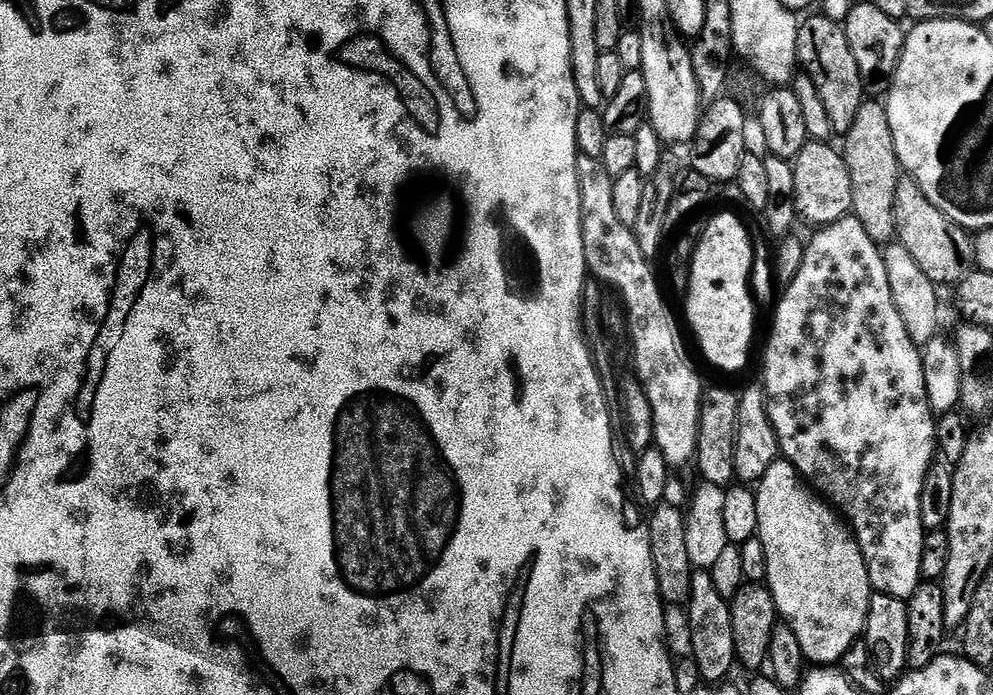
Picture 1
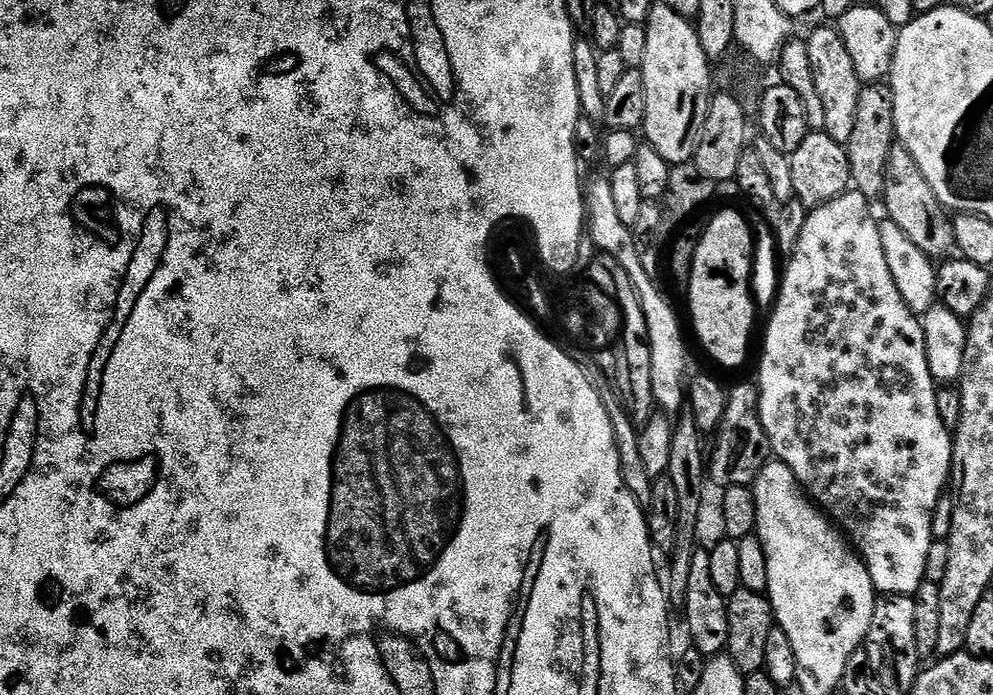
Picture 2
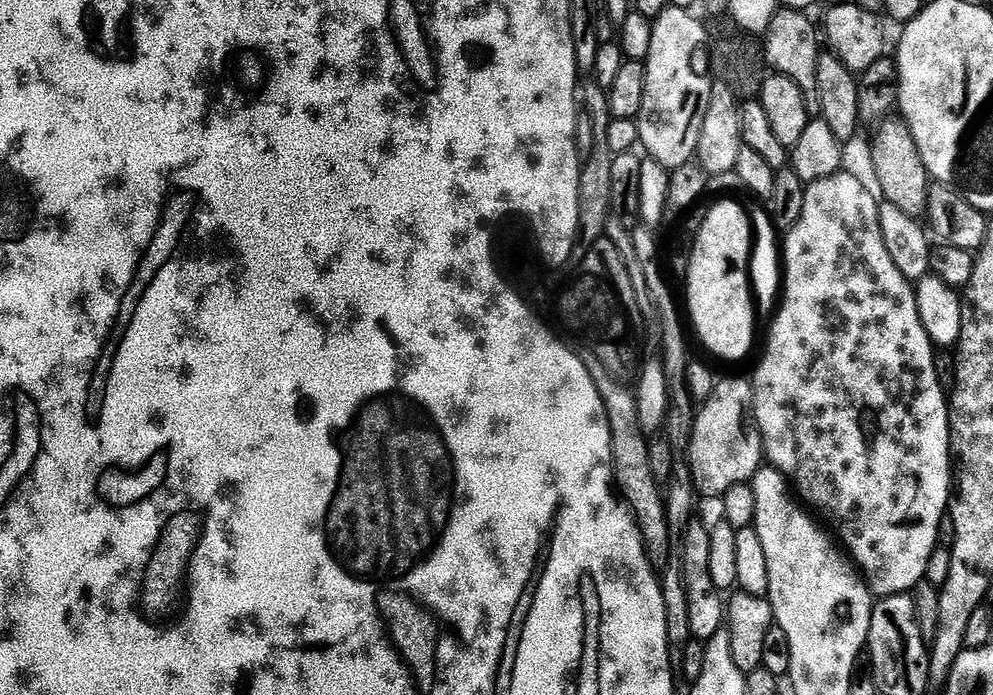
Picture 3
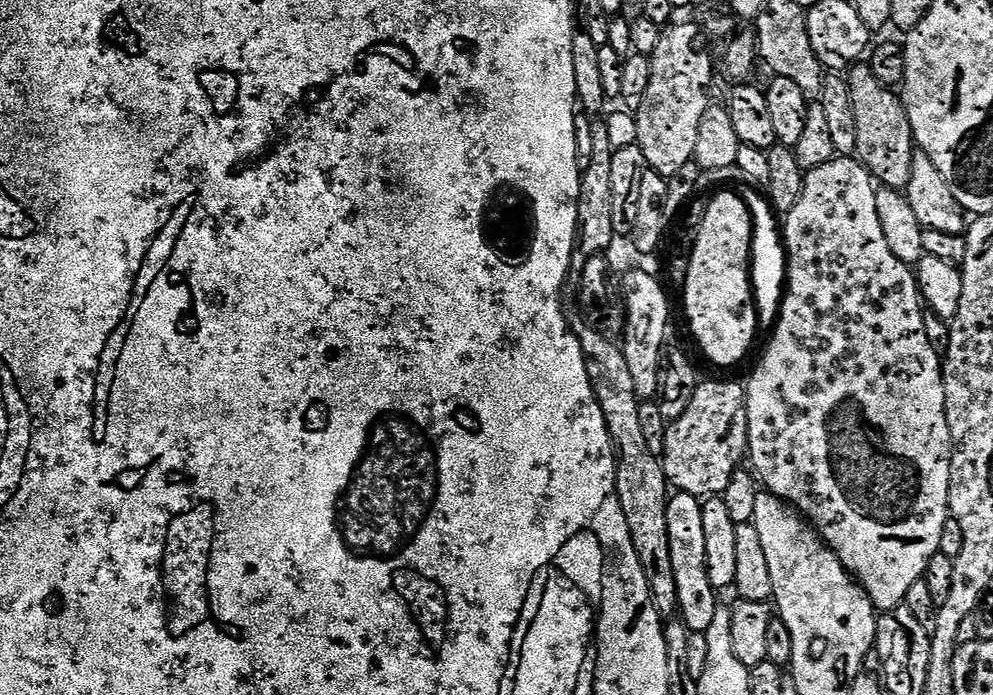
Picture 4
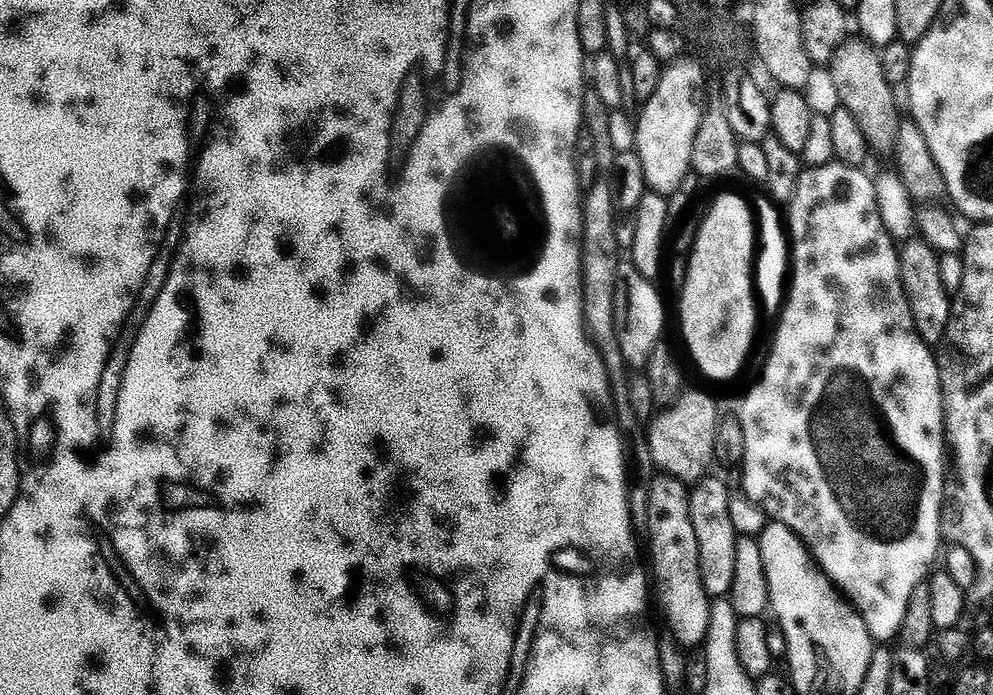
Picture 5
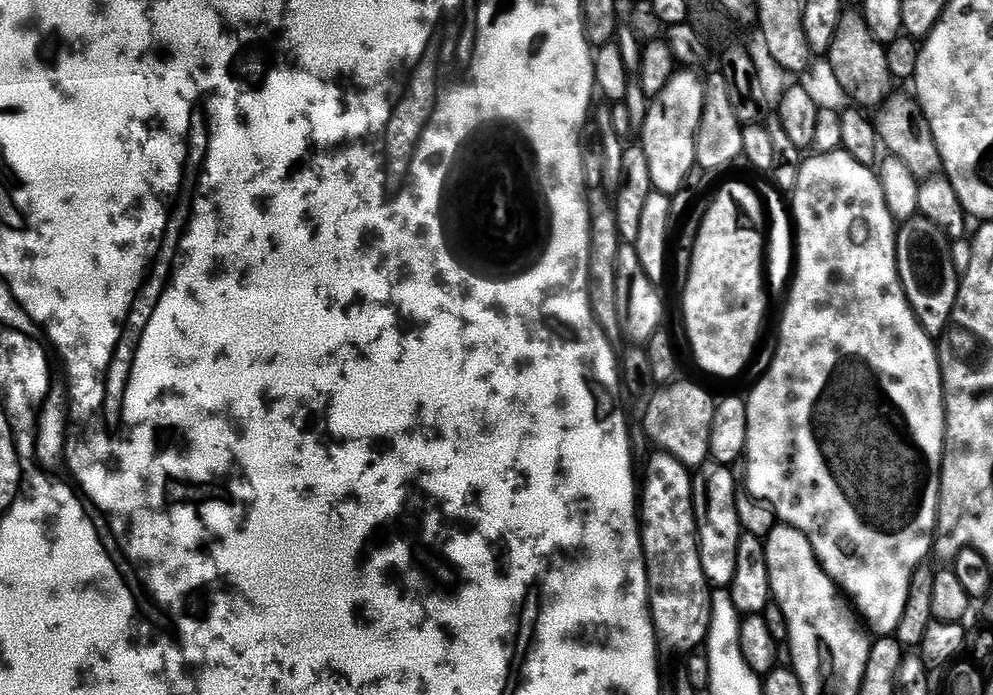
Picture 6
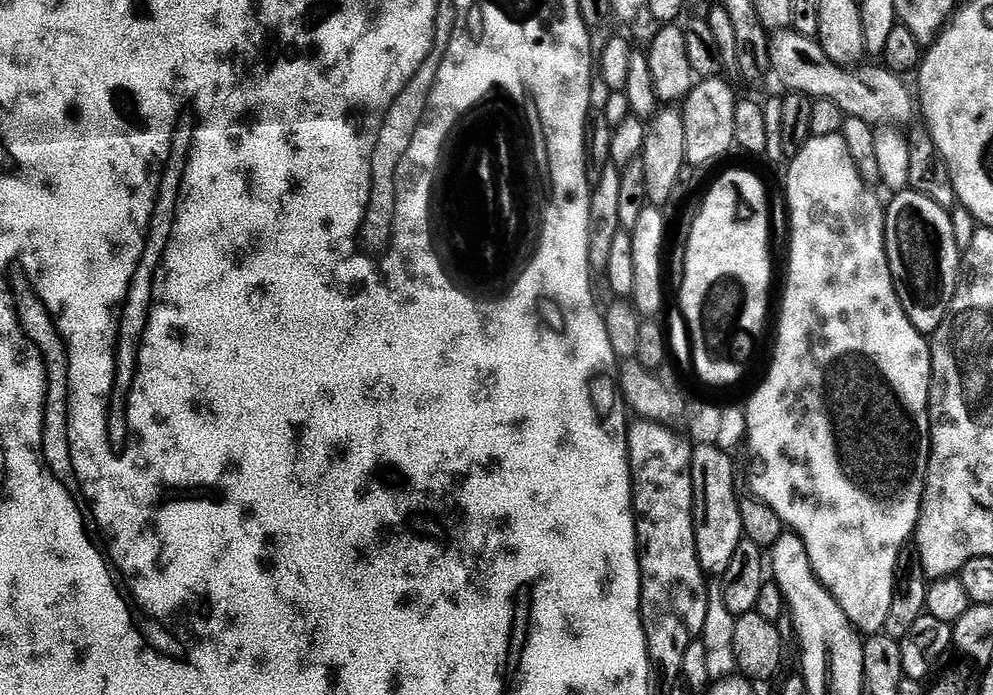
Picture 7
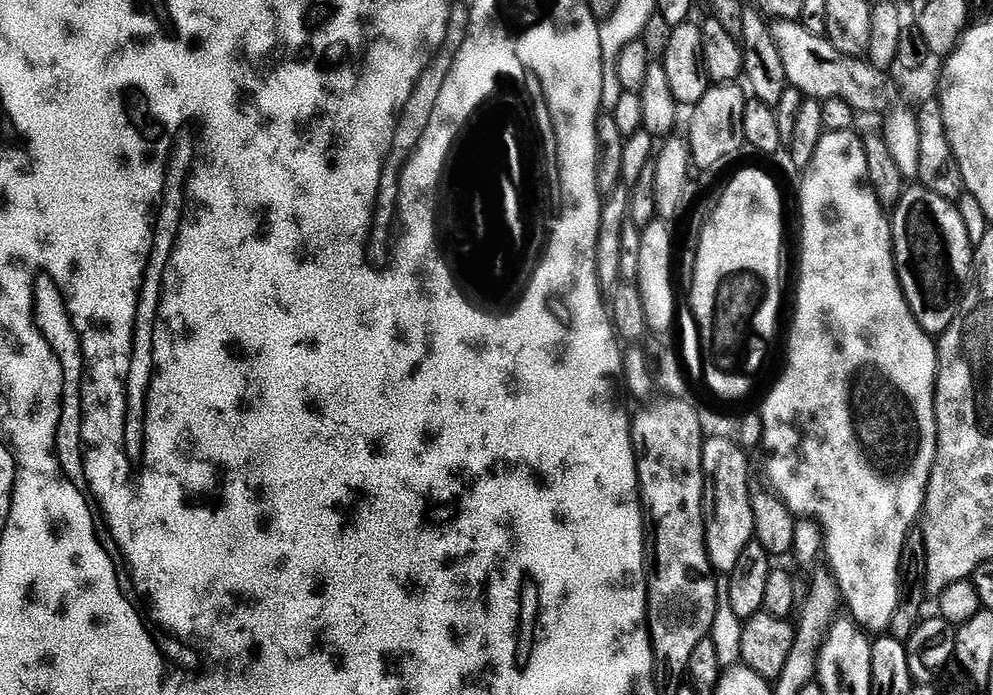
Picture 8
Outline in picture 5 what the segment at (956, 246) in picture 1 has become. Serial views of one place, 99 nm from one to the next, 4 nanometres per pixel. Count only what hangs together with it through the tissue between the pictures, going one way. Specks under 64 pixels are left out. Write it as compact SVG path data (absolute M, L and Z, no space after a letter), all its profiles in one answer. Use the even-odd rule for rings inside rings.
M849 38L834 54L830 70L833 70L832 84L840 99L837 101L854 114L854 122L858 122L858 130L862 130L862 138L868 147L877 157L888 156L891 152L893 155L900 143L902 115L896 109L896 96L892 93L895 92L894 86L882 70L879 51L863 38Z

